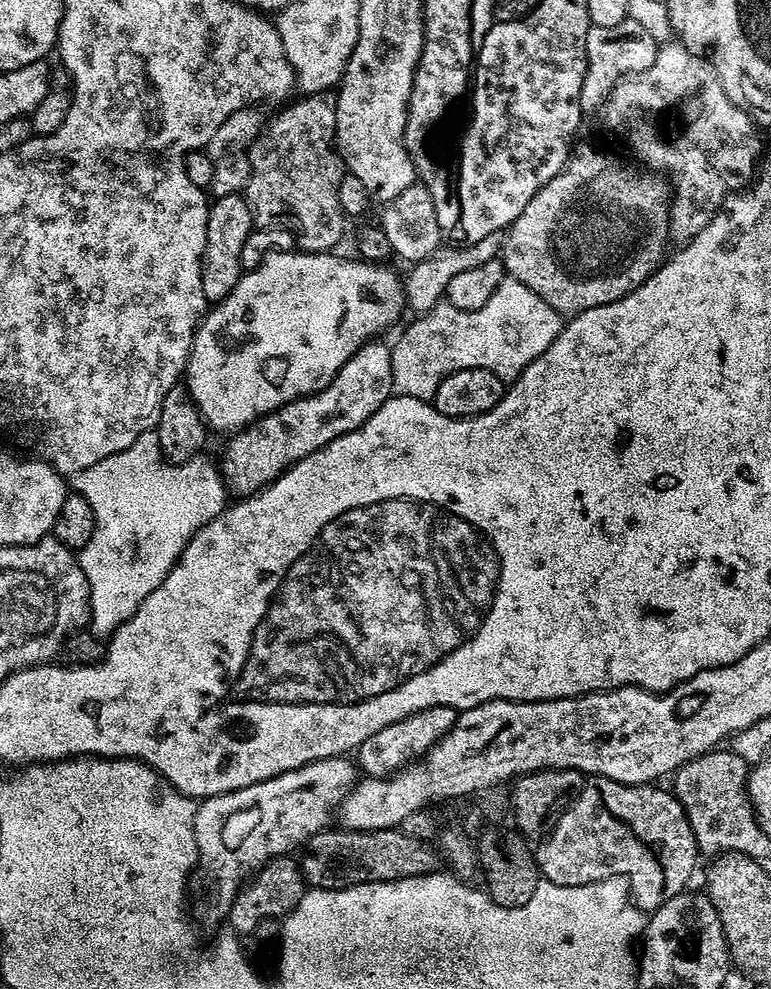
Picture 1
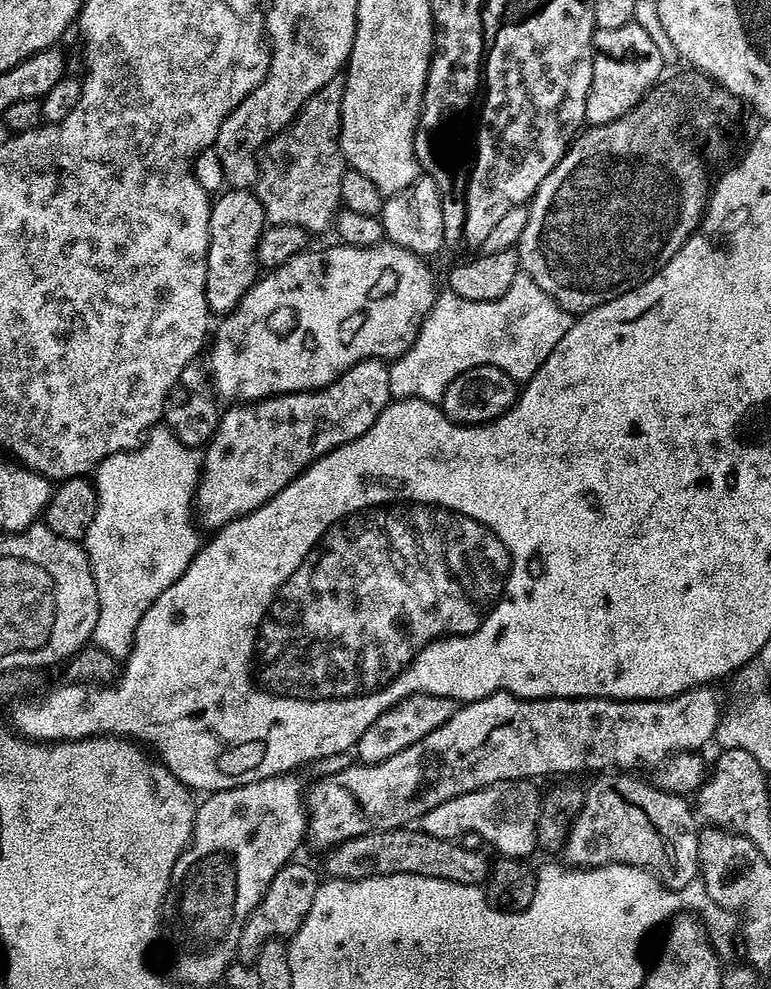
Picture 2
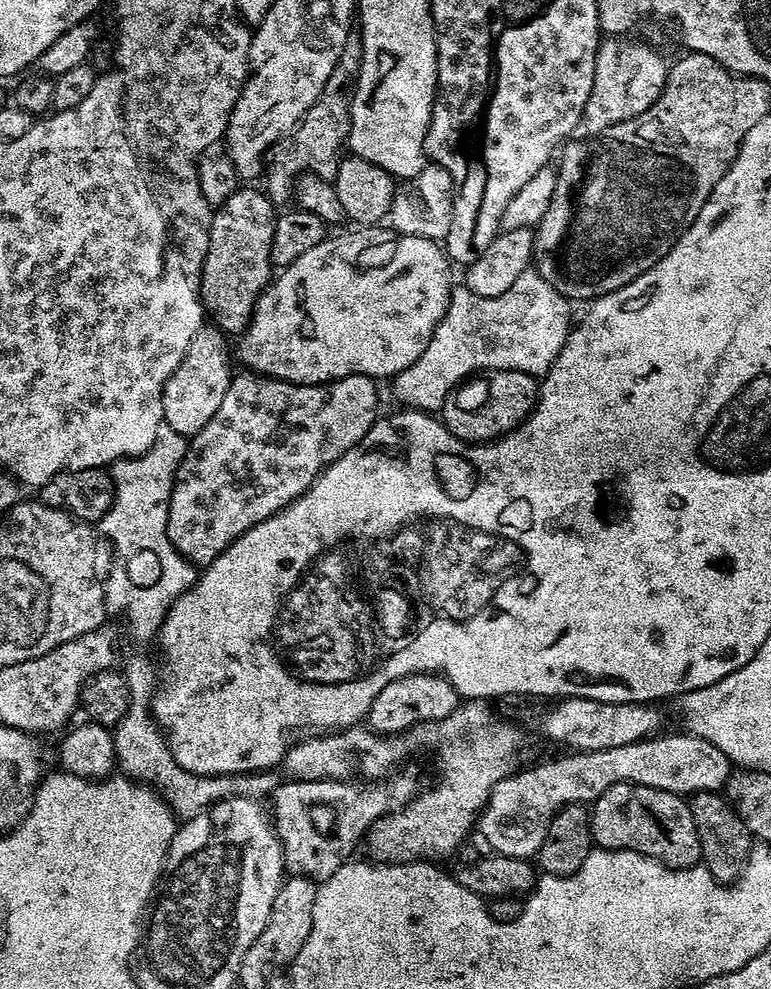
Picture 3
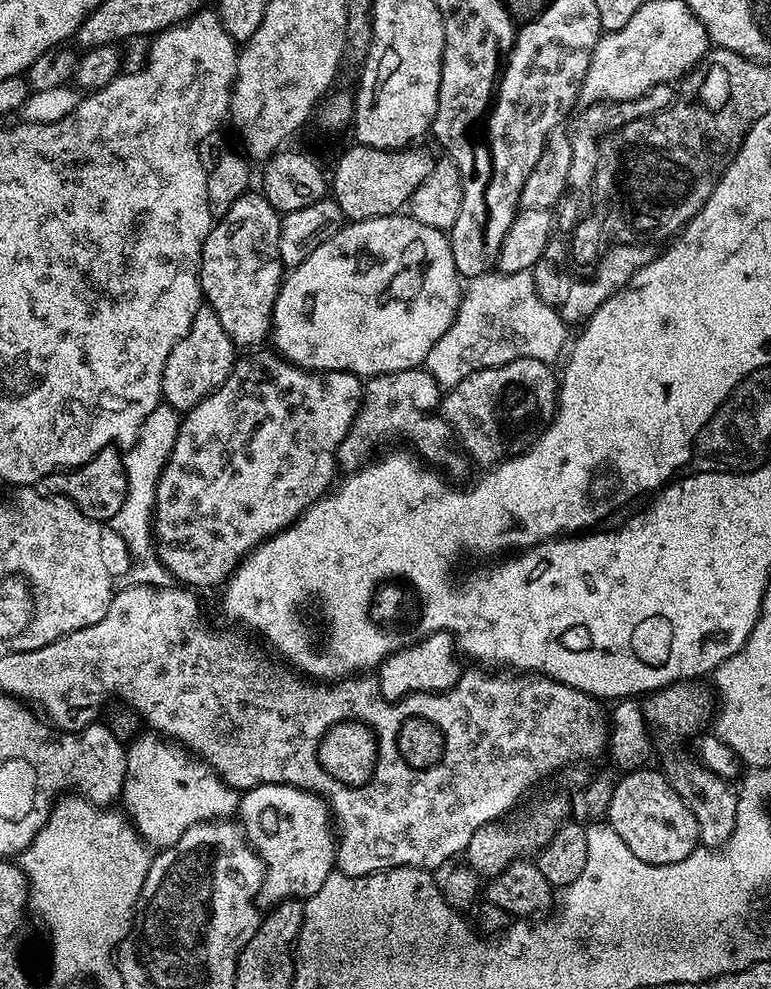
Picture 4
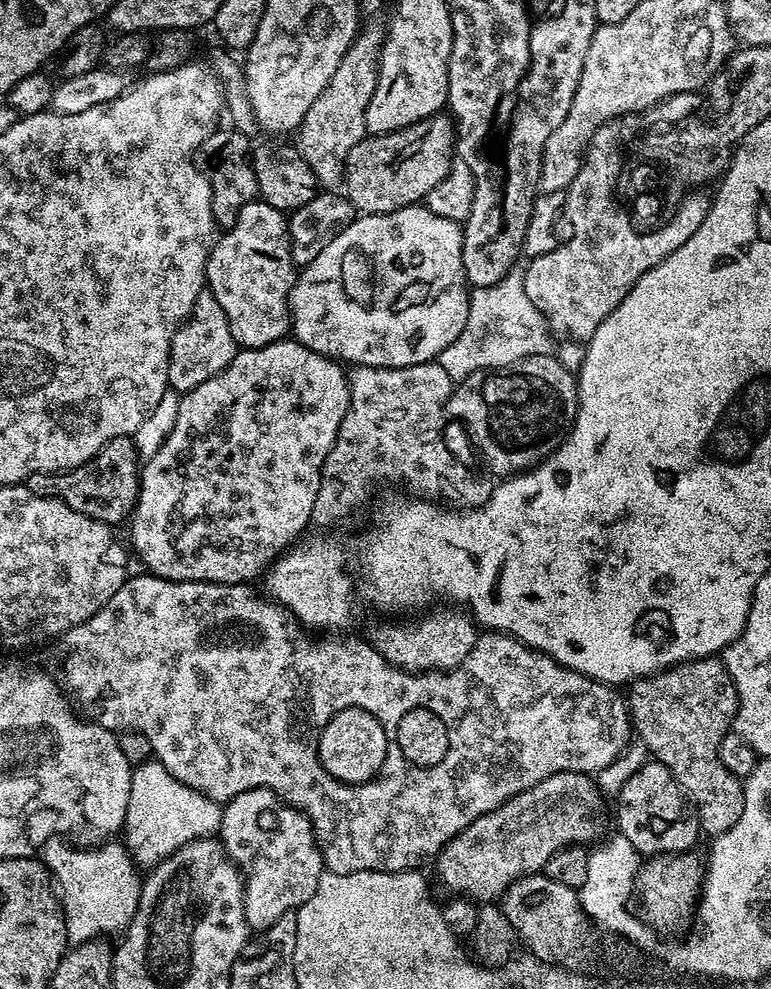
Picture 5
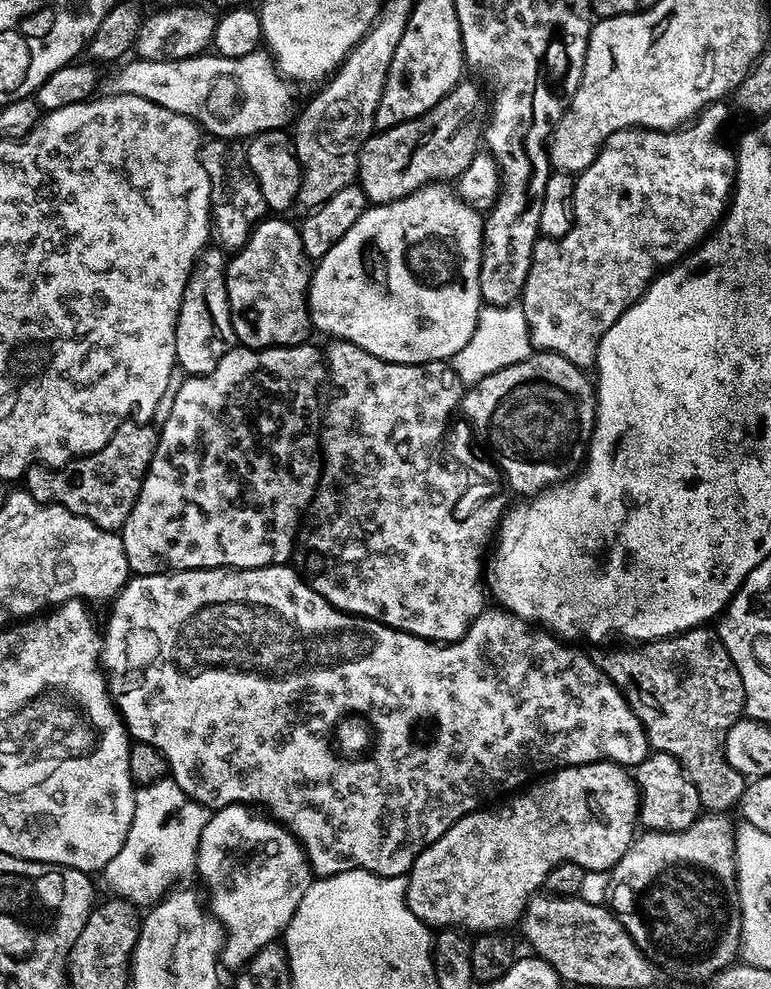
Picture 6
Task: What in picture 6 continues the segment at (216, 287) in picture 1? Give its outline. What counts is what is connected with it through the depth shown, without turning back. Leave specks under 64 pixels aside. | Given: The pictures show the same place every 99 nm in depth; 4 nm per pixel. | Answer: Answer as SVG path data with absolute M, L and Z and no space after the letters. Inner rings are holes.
M265 218L253 228L248 240L244 243L244 247L235 253L227 261L224 273L226 274L226 294L230 302L230 314L232 315L232 325L234 326L234 334L237 341L245 348L278 348L290 344L302 344L309 339L310 321L308 318L308 283L312 280L312 268L307 254L302 250L302 238L300 237L299 227L295 223L284 220L288 218Z

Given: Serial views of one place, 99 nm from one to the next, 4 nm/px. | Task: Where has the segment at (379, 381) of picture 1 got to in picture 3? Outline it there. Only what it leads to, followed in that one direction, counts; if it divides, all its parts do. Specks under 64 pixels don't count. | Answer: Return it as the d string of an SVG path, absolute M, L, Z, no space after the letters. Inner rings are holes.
M244 370L233 375L230 386L226 394L222 397L222 406L198 430L196 436L187 441L184 449L184 460L180 464L180 469L176 471L176 481L170 494L170 506L168 507L168 537L173 546L182 554L185 560L190 561L193 566L207 566L218 558L232 543L246 530L258 526L266 518L281 512L288 504L293 504L298 497L320 476L325 468L330 467L346 450L350 450L363 438L370 430L370 426L378 419L376 412L376 384L377 381L371 376L347 376L341 380L332 380L328 384L291 384L285 380L274 380L266 376L259 375L251 370Z

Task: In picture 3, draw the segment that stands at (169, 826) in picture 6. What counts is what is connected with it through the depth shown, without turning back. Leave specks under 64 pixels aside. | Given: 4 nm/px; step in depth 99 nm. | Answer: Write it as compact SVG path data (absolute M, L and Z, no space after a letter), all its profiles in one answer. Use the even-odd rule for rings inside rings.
M132 656L122 668L128 682L131 700L125 716L114 727L112 741L116 747L116 761L123 775L135 778L139 783L151 786L156 795L172 809L173 816L187 818L197 816L219 800L255 797L260 792L271 793L274 788L273 773L265 770L259 774L230 774L229 776L199 776L190 770L182 770L168 748L167 739L155 720L152 719L152 698L158 672L140 656ZM153 683L153 684L152 684Z

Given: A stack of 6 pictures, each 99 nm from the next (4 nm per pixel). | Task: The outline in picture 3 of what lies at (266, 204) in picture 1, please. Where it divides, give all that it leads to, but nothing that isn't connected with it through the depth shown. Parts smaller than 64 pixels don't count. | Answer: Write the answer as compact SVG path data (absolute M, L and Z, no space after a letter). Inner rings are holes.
M353 30L348 33L346 46L342 46L342 54L338 54L338 62L334 62L334 70L330 70L330 78L326 78L326 86L322 86L322 94L318 94L314 106L310 106L310 110L306 110L296 127L277 140L270 149L270 159L266 164L266 195L273 205L284 206L293 199L296 179L305 172L313 172L323 180L335 181L342 153L346 148L352 99L361 70L362 38L359 31Z

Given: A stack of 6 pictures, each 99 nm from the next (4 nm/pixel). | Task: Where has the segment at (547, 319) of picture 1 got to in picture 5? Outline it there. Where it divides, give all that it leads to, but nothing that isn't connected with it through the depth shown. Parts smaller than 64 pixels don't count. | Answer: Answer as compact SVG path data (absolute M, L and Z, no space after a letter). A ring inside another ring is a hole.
M509 274L502 282L477 288L469 295L466 326L462 326L462 334L440 352L438 362L454 382L459 382L487 368L505 368L527 356L545 355L551 349L548 347L552 340L554 336L544 315L526 298L523 275Z

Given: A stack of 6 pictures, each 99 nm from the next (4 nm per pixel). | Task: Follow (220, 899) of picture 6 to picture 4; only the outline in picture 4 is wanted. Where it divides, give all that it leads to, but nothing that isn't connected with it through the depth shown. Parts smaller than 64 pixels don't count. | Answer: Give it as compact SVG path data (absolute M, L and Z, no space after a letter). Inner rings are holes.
M258 784L241 795L238 809L238 823L262 863L264 863L264 881L258 897L261 905L275 906L282 900L305 901L322 890L322 882L331 876L336 868L337 833L334 821L328 811L328 803L321 796L295 788L289 784Z

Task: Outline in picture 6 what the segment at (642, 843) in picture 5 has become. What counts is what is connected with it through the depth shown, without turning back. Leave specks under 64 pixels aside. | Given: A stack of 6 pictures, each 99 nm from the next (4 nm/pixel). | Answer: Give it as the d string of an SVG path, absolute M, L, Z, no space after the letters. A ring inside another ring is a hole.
M655 750L649 751L648 757L641 764L635 765L634 779L636 789L640 792L638 824L641 829L649 832L677 832L678 830L686 830L694 821L700 819L702 809L698 790L694 790L694 782L690 782L690 778L682 770L682 766L670 754Z

